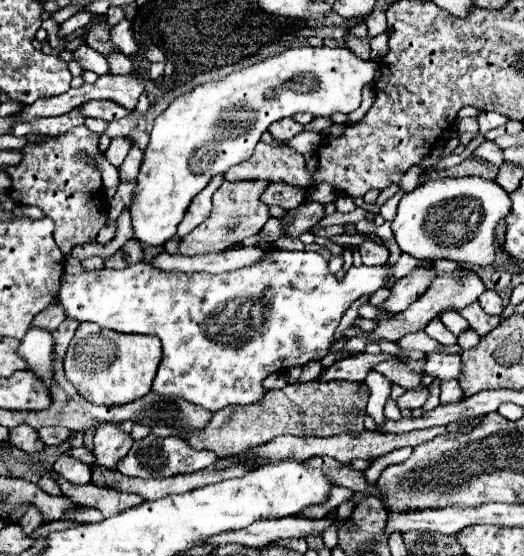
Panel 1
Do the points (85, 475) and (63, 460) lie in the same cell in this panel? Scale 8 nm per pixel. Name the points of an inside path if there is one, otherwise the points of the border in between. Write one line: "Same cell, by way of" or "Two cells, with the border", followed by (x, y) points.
Same cell, by way of (79, 473)

